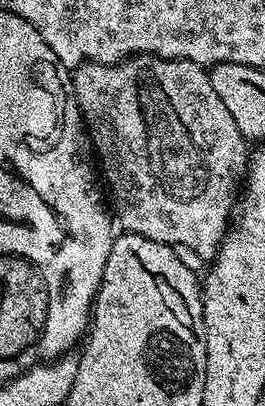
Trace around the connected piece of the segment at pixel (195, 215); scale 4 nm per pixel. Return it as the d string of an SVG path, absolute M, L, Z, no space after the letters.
M146 54L128 56L127 59L118 60L115 64L87 62L74 69L71 78L71 92L75 104L79 108L79 114L83 117L90 147L93 149L98 163L99 160L103 163L101 176L105 181L105 188L109 193L109 204L113 209L113 216L118 227L120 224L120 229L123 232L132 232L133 234L141 234L145 238L153 238L153 242L178 246L180 249L188 248L193 255L200 256L204 262L214 260L219 252L219 247L223 244L223 239L227 236L233 209L237 204L237 193L240 191L241 181L247 170L249 144L248 141L244 140L241 130L237 130L237 122L233 122L233 117L229 115L225 102L221 102L217 90L213 90L213 82L208 69L197 62L166 60L160 56L148 56Z

